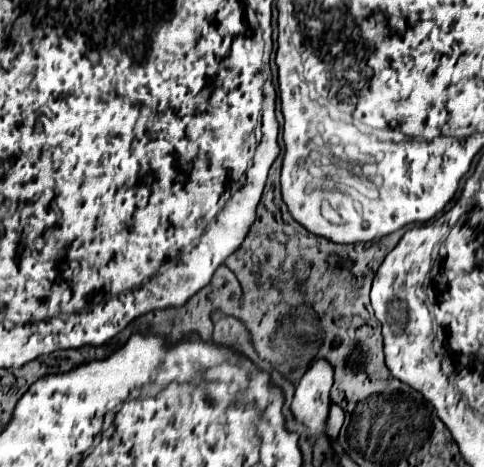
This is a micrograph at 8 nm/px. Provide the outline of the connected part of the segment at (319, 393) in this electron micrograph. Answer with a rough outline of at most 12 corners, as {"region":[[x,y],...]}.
{"region":[[315,359],[301,377],[293,415],[323,431],[333,367]]}

